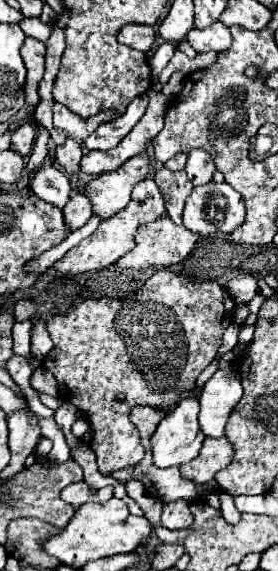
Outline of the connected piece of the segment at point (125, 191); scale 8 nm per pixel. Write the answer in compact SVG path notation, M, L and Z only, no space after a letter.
M147 149L141 155L131 157L117 171L107 171L89 181L85 187L85 195L93 199L93 213L101 219L107 219L125 209L125 205L131 201L133 187L147 177L151 161L153 155Z

